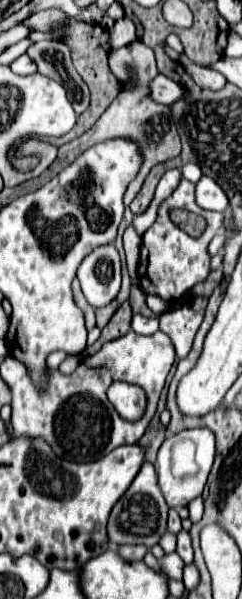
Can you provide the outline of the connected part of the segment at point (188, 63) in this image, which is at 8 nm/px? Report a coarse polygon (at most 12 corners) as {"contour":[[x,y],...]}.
{"contour":[[180,57],[186,73],[200,85],[218,91],[226,85],[222,73]]}

